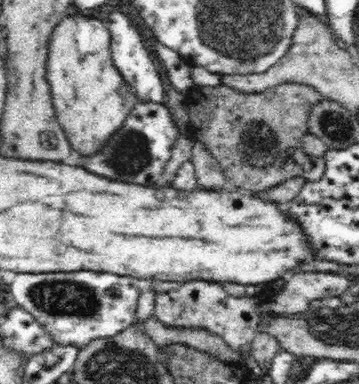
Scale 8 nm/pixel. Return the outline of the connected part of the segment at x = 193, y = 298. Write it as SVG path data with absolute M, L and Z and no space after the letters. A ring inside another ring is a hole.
M203 280L182 282L176 288L156 295L152 317L171 329L205 329L220 337L246 363L250 359L251 343L259 332L259 296L261 295L257 295L257 299L249 296L247 301L243 301L229 295L223 283Z

